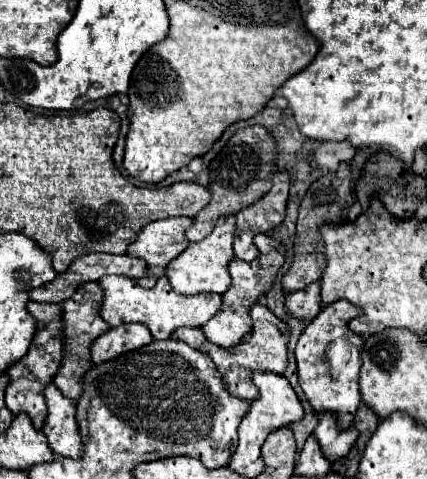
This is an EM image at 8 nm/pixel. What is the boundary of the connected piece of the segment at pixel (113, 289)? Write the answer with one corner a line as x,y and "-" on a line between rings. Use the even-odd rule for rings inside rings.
106,275
100,279
104,289
104,307
102,317
112,327
122,323
142,323
150,329
154,339
168,339
180,327
202,327
210,321
222,307
222,297
216,293
200,293
200,295
178,295
168,285
168,279
158,279
154,289
144,289
136,281
122,275

